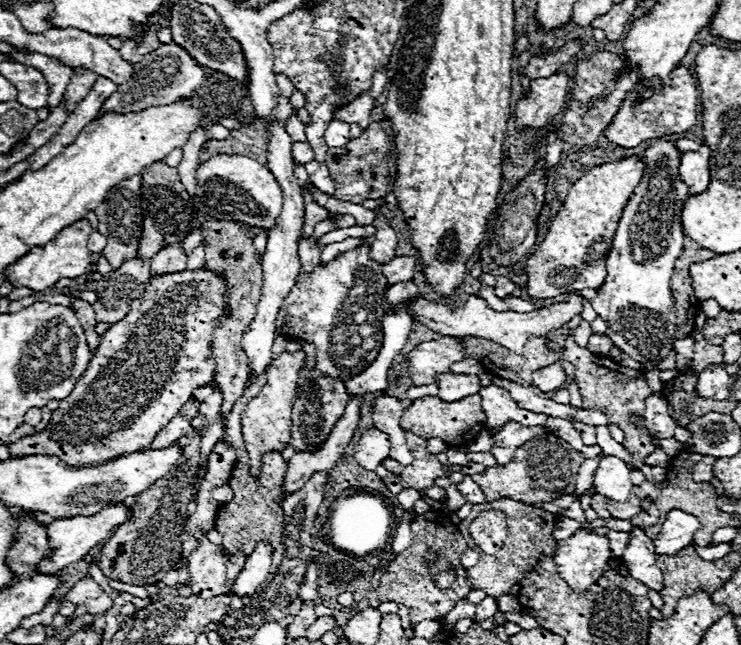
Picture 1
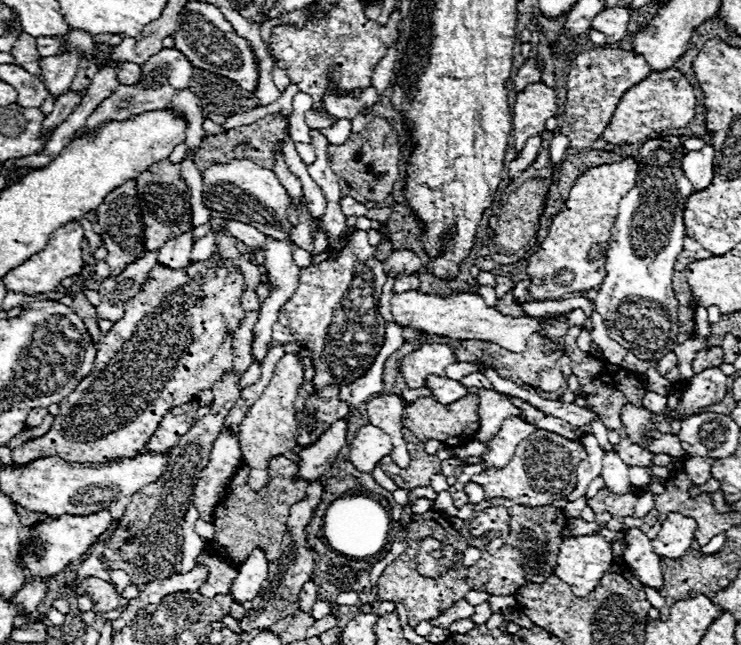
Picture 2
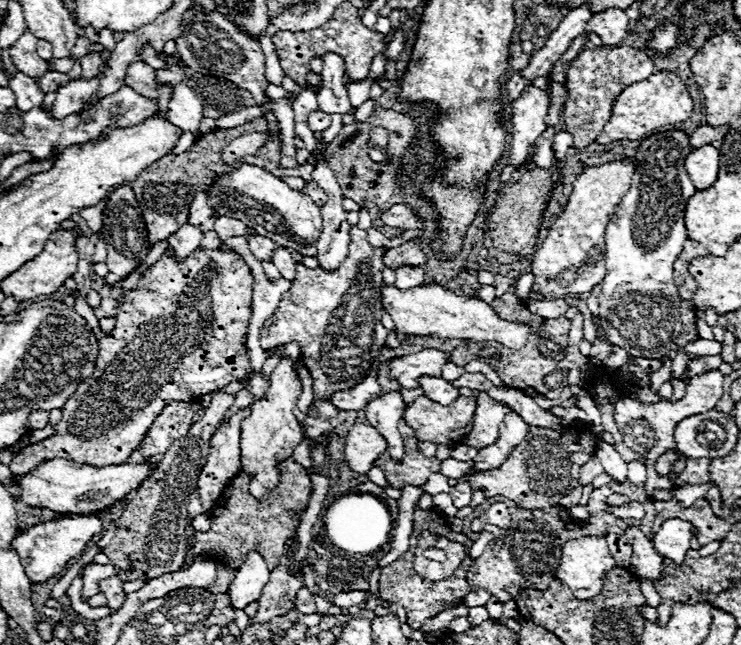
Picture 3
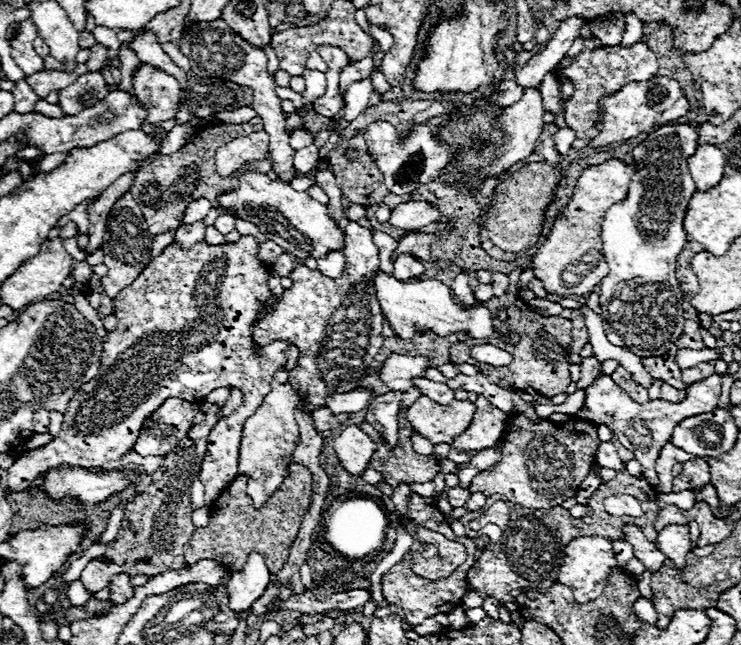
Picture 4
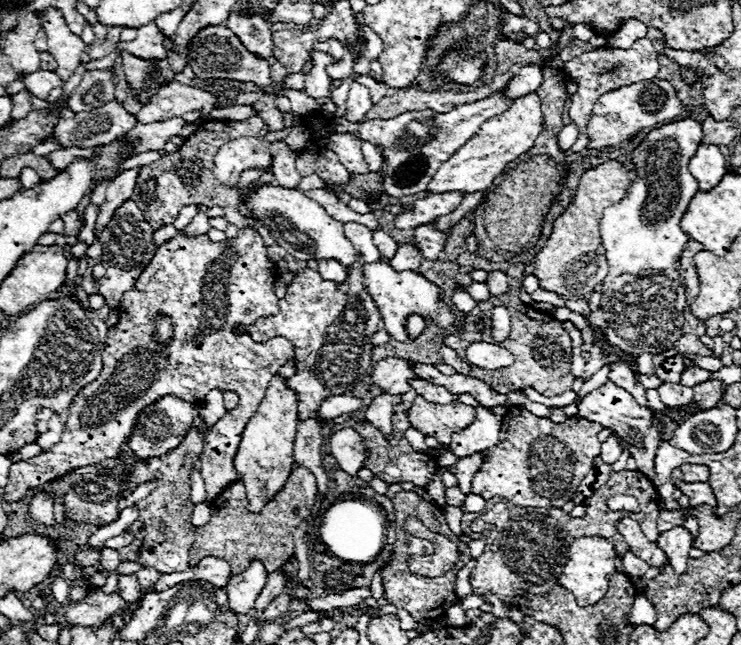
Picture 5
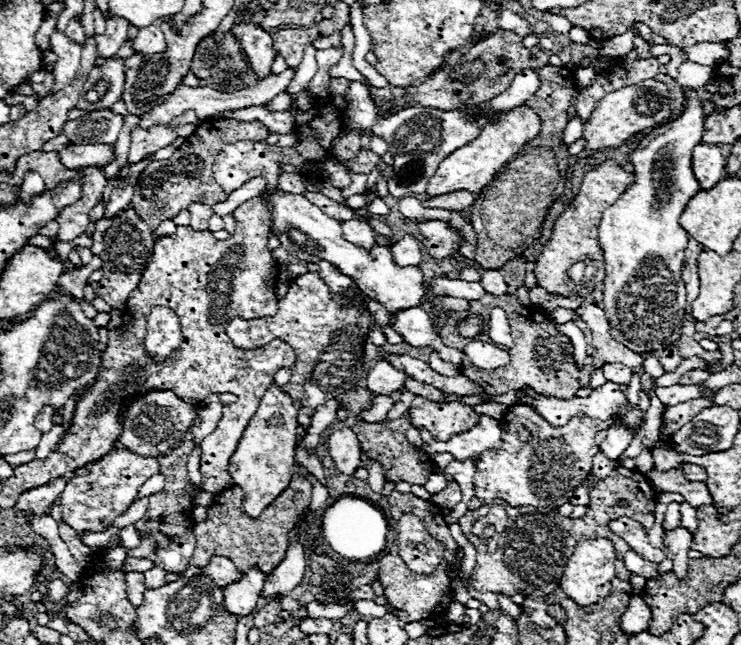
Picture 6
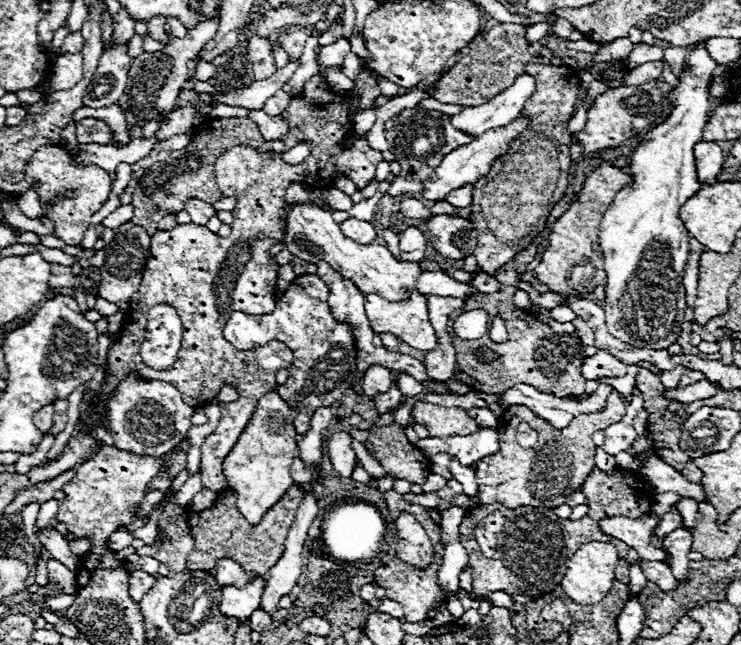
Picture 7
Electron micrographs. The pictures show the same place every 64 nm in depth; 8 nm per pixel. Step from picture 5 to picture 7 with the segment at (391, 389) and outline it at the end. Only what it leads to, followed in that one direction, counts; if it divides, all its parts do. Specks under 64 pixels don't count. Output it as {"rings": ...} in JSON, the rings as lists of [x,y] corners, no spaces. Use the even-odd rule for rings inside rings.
{"rings":[[[370,366],[362,376],[362,394],[364,396],[376,396],[376,392],[388,392],[390,384],[396,376],[388,368],[382,366]]]}

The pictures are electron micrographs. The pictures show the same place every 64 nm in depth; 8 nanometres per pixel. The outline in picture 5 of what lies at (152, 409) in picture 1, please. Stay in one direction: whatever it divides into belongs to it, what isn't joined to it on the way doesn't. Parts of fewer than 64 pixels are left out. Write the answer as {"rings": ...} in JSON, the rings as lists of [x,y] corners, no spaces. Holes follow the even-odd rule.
{"rings":[[[250,226],[240,228],[236,238],[224,242],[212,242],[206,234],[192,238],[180,230],[176,238],[160,244],[148,268],[140,274],[140,280],[136,280],[134,292],[124,294],[118,308],[120,320],[108,330],[102,350],[104,368],[72,402],[62,440],[46,454],[42,452],[30,460],[12,464],[2,498],[6,502],[18,502],[26,490],[56,480],[72,468],[116,458],[132,432],[138,412],[152,404],[152,400],[172,394],[196,402],[196,398],[204,398],[210,390],[232,390],[240,402],[216,422],[204,440],[200,474],[206,482],[208,500],[214,500],[234,484],[234,456],[244,424],[256,414],[278,368],[294,360],[294,346],[285,338],[252,344],[246,334],[232,334],[234,322],[246,324],[254,322],[254,318],[278,312],[278,298],[274,296],[276,272],[278,268],[268,258],[264,238]],[[158,312],[166,312],[172,318],[176,338],[168,348],[156,348],[154,354],[152,348],[158,344],[152,342],[152,318]]]}

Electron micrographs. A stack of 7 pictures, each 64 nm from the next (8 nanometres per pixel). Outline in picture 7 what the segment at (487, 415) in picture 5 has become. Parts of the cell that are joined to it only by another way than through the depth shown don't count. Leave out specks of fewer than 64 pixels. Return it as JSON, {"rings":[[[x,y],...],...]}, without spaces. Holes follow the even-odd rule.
{"rings":[[[478,428],[470,436],[450,436],[446,440],[424,438],[424,440],[418,440],[416,446],[426,456],[434,456],[438,452],[448,452],[450,456],[456,456],[460,460],[460,464],[474,466],[482,458],[496,454],[500,450],[500,440],[498,440],[498,430]]]}

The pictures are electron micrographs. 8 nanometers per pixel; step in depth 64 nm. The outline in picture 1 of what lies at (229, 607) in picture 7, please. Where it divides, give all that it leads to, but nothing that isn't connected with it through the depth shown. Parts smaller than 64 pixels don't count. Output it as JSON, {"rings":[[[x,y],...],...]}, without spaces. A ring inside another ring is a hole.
{"rings":[[[260,542],[254,548],[254,552],[246,558],[244,568],[240,570],[238,578],[234,580],[232,592],[240,598],[242,596],[254,596],[256,590],[260,588],[260,584],[268,580],[270,564],[272,564],[272,550],[266,542]]]}

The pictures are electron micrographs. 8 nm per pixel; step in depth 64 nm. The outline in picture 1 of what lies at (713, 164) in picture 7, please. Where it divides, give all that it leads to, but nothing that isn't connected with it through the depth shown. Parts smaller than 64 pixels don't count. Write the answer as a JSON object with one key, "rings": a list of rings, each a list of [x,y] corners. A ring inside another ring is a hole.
{"rings":[[[700,146],[698,152],[684,152],[680,160],[680,176],[690,186],[690,194],[700,194],[710,184],[710,148]]]}

